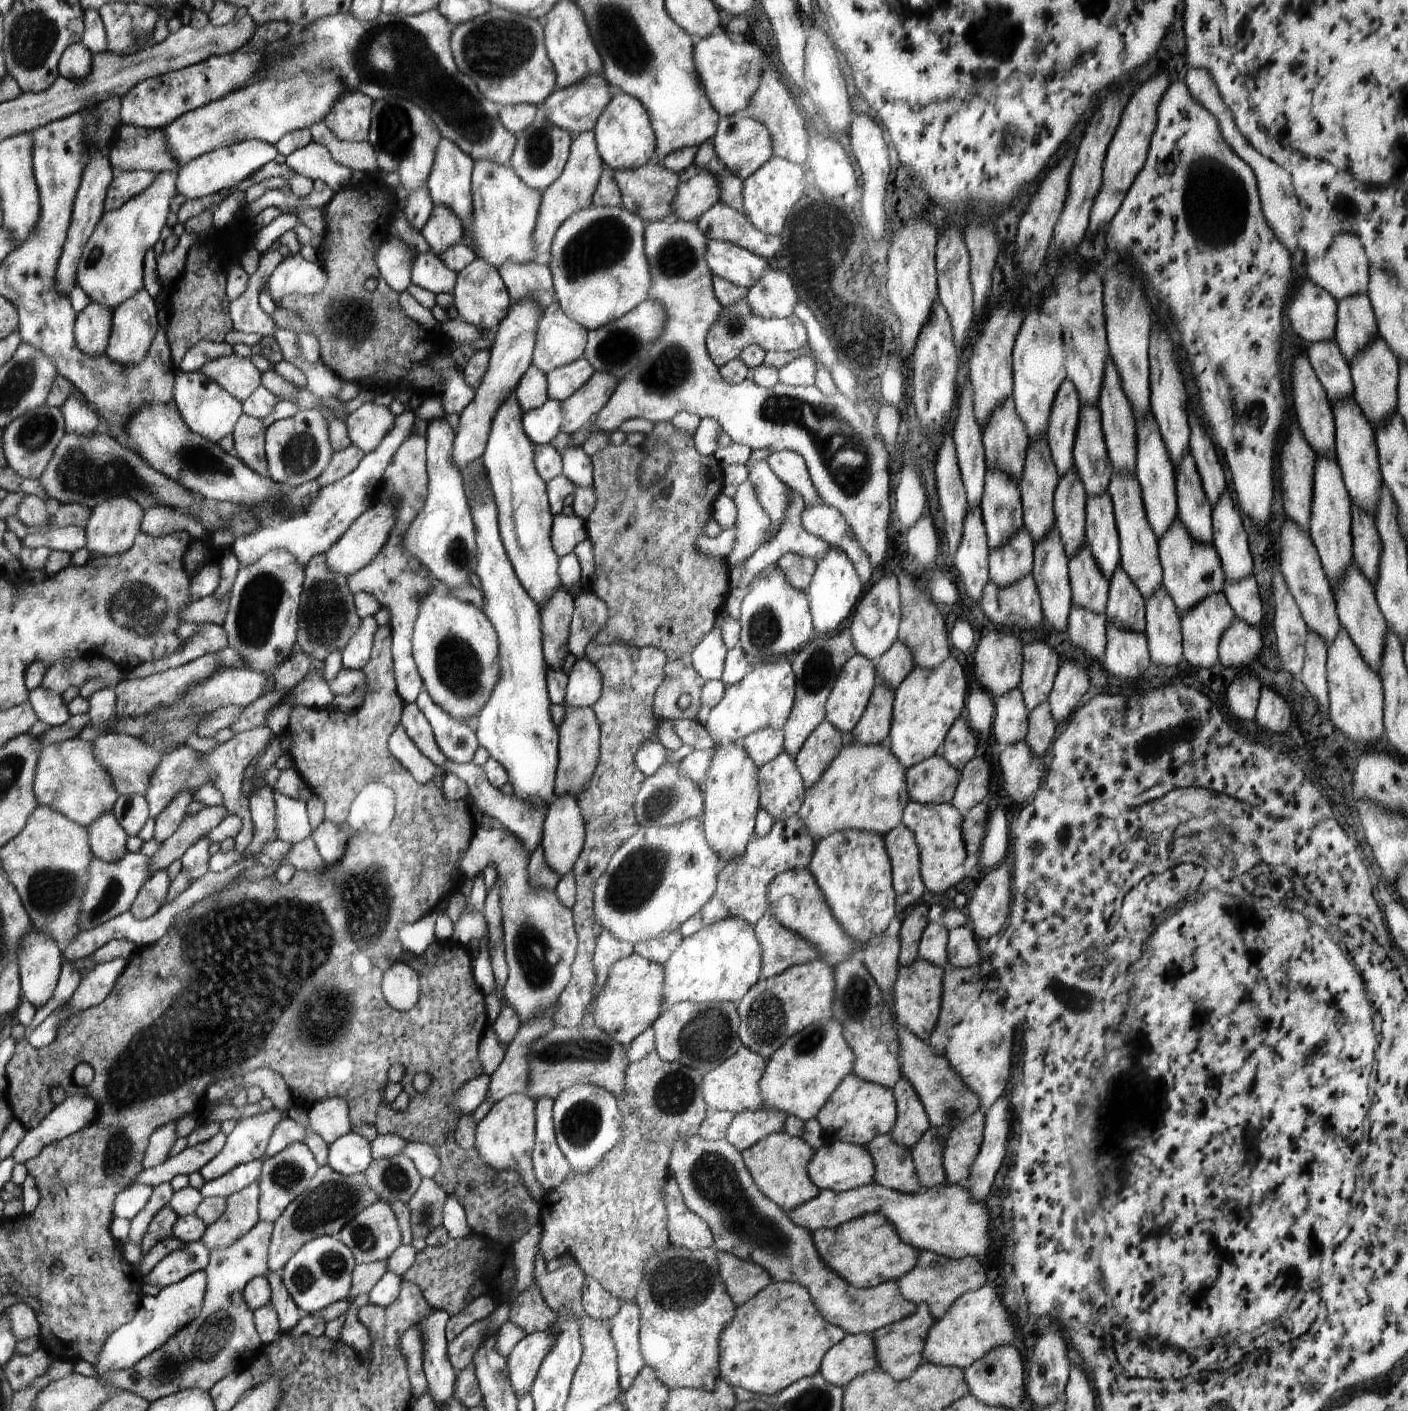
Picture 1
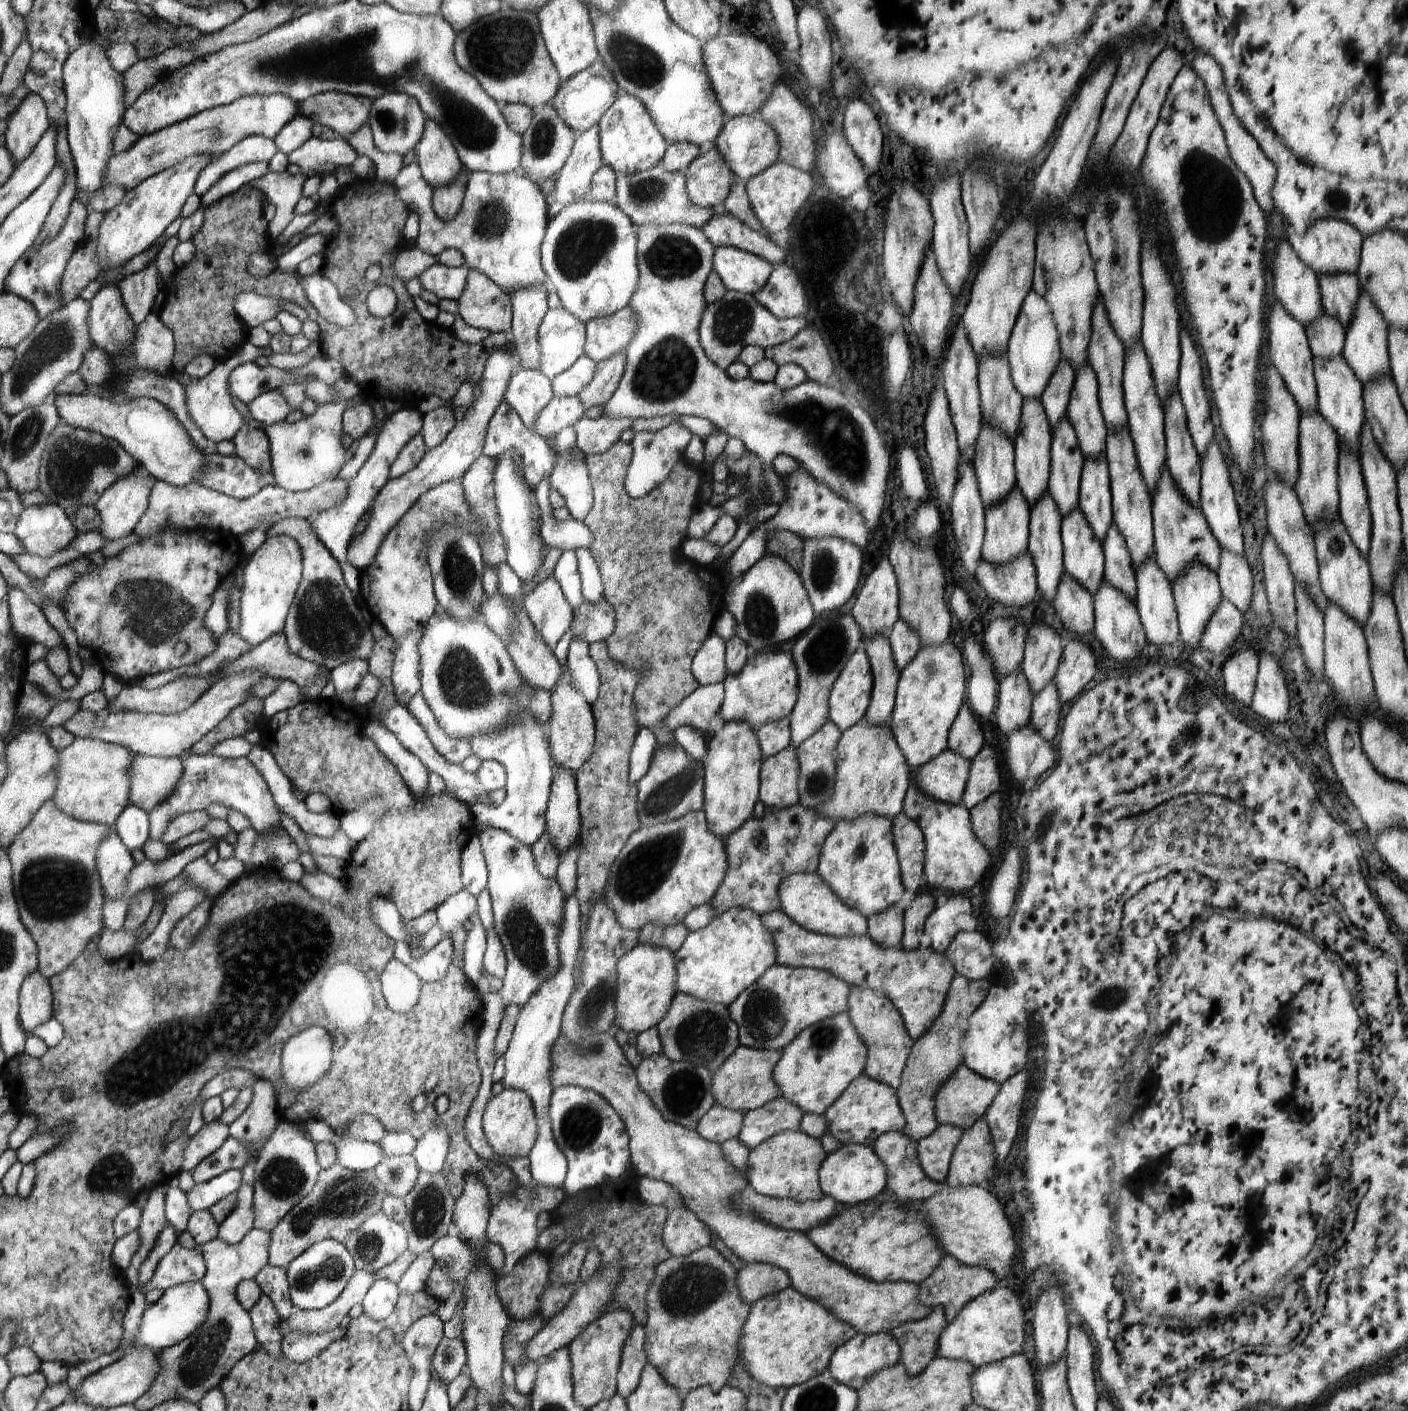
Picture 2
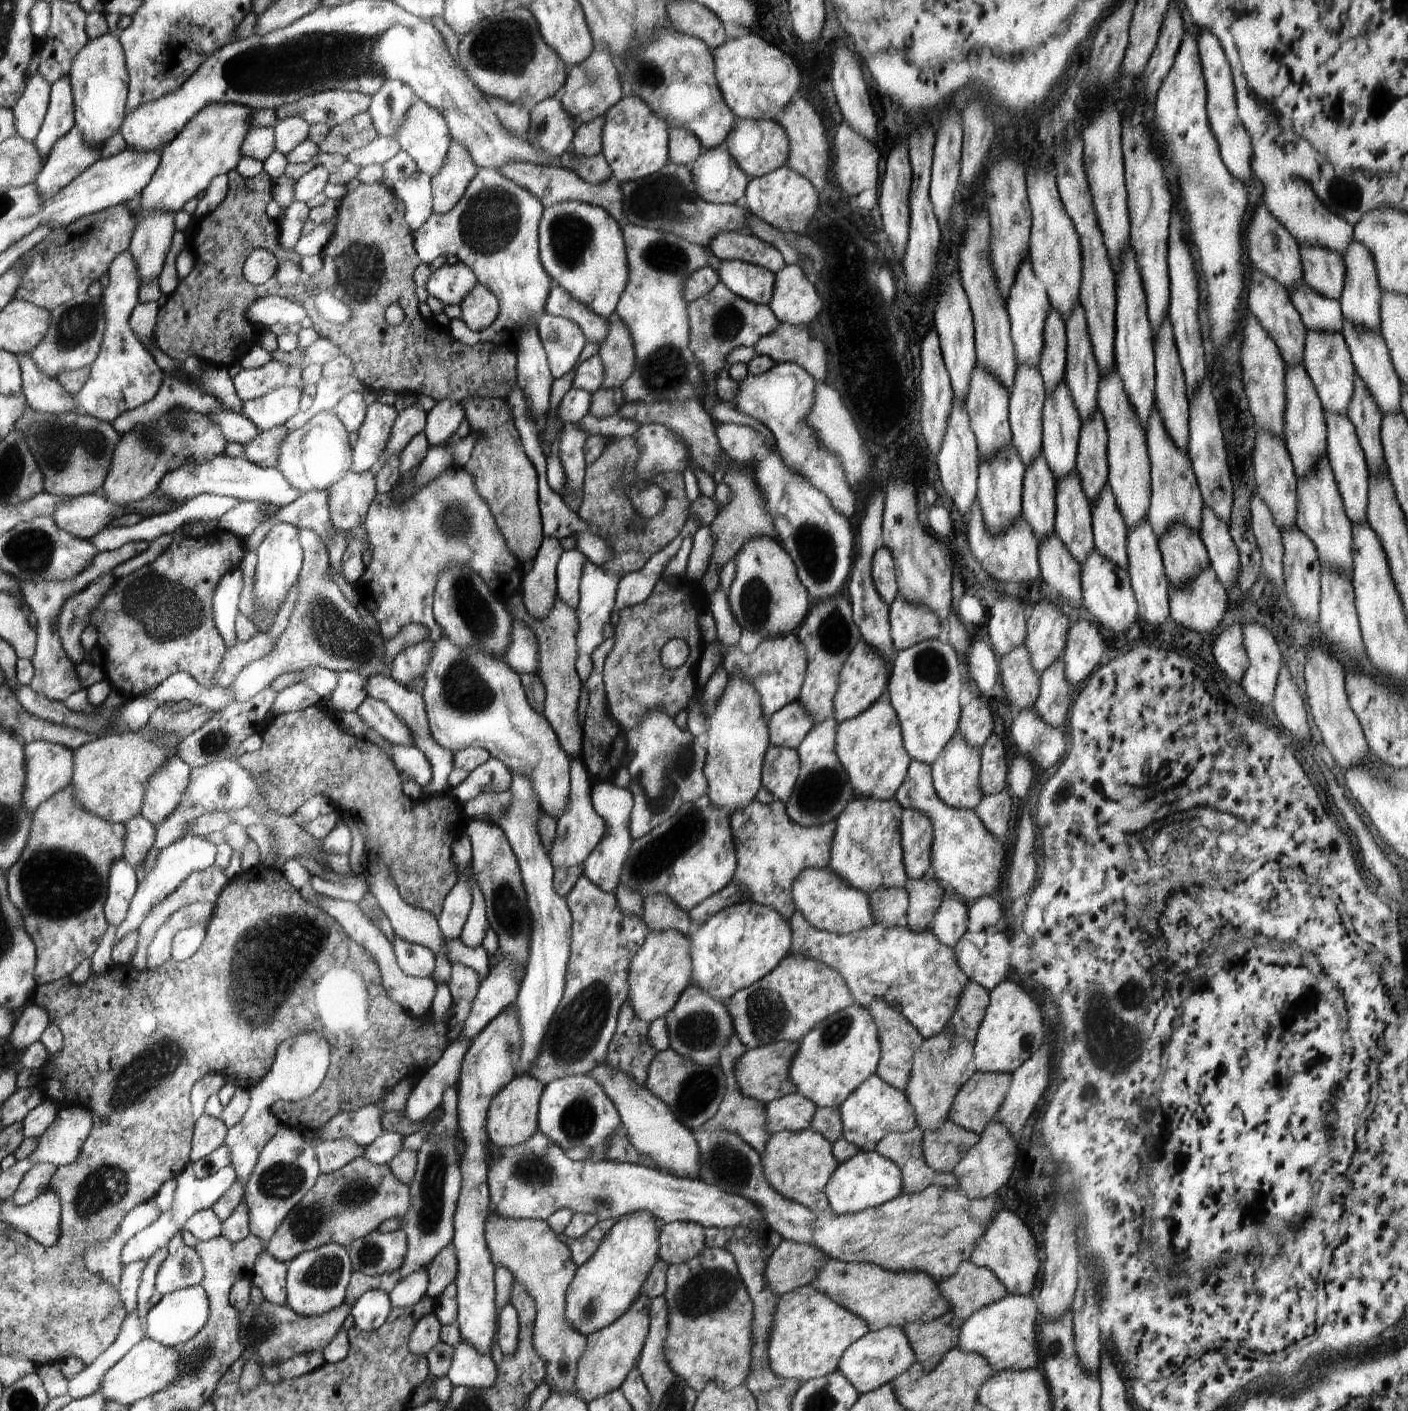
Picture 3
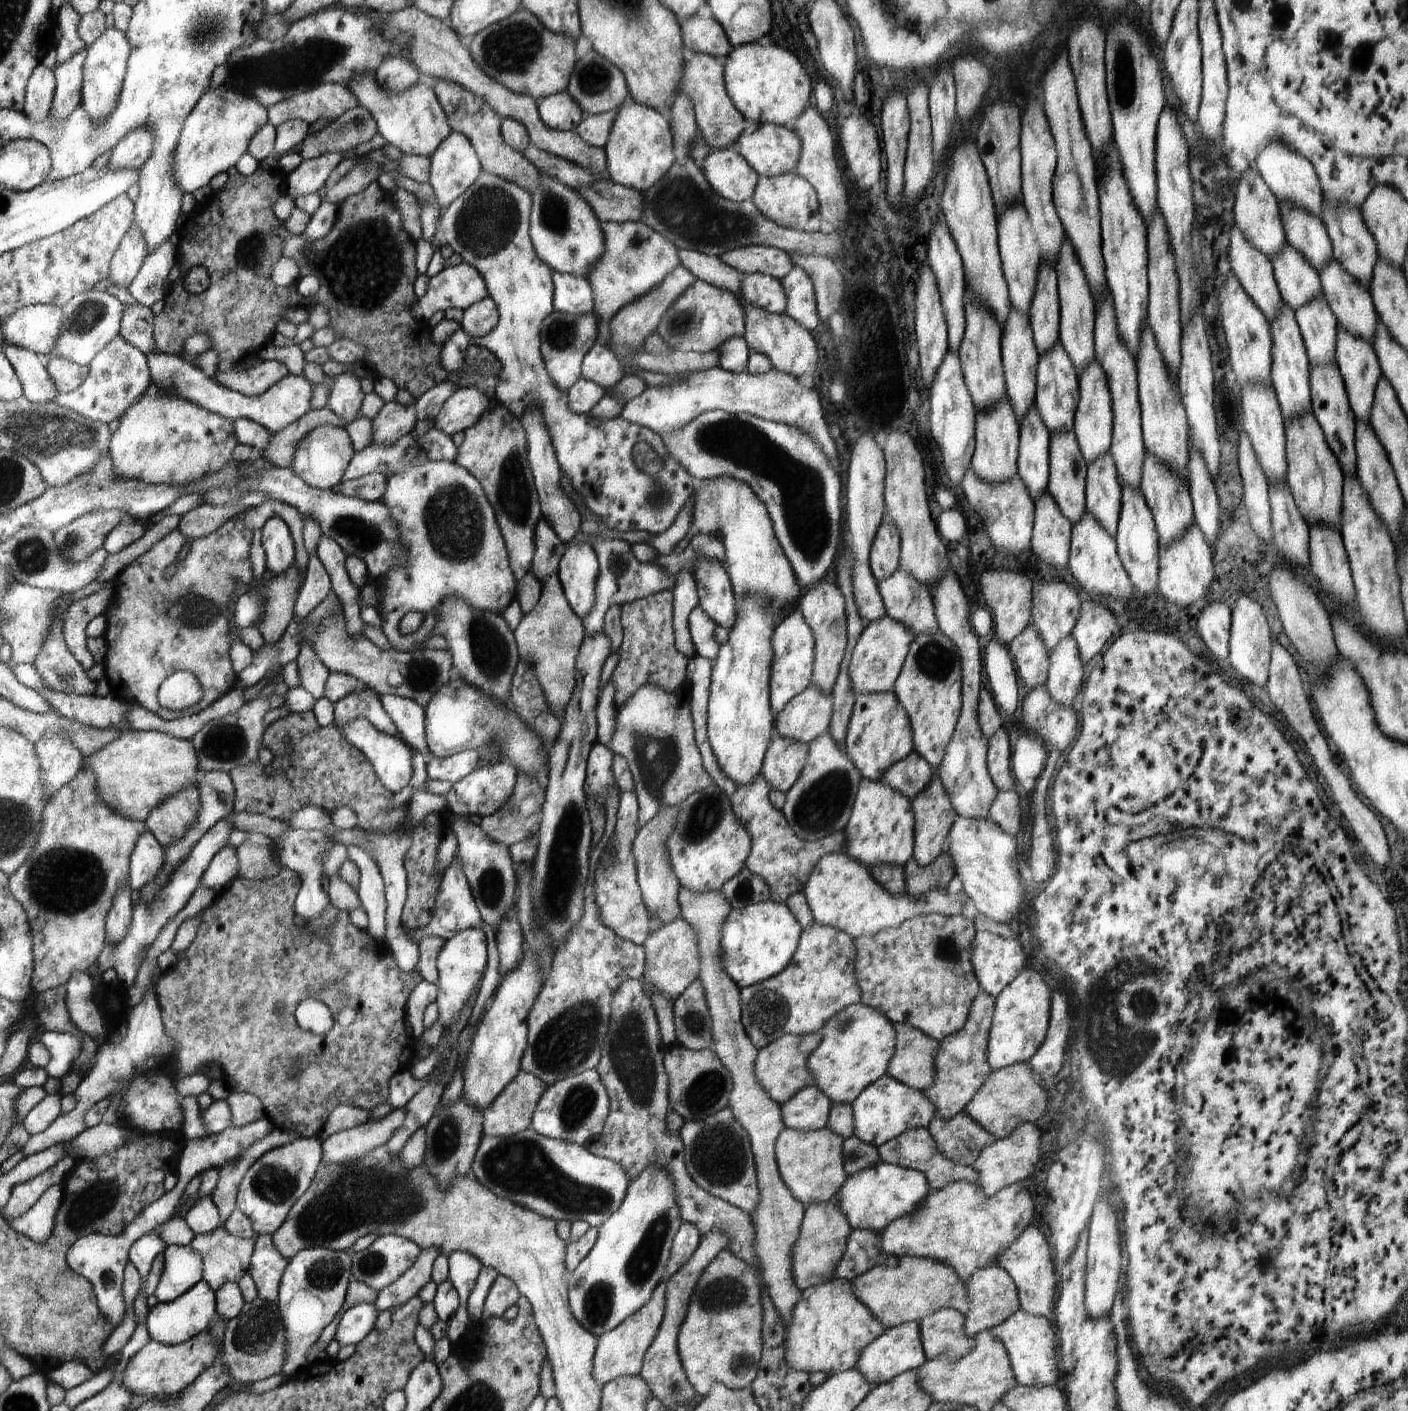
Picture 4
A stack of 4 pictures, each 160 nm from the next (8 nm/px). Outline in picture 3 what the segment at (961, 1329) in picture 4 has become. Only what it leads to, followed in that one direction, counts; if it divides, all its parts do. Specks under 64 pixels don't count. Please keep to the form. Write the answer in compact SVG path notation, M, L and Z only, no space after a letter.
M951 1308L943 1317L902 1326L916 1352L918 1364L922 1364L925 1371L937 1369L942 1358L957 1347L961 1332L952 1325L954 1314Z

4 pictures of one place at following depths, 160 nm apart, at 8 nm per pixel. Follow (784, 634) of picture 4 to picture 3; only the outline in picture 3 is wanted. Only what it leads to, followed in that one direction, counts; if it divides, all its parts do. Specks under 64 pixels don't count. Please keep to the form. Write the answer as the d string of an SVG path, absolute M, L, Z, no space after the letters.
M785 634L764 639L754 652L748 654L740 649L740 645L731 646L725 650L723 665L728 676L740 673L756 687L766 716L772 717L777 710L798 700L807 669L807 652L796 634Z

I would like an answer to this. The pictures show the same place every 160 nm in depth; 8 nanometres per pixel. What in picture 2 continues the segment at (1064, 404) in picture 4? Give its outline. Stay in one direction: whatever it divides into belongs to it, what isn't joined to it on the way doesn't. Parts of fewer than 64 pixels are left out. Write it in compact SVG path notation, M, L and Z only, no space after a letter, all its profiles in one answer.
M1067 416L1051 432L1050 482L1047 492L1058 506L1062 518L1070 516L1072 510L1079 508L1080 478L1084 468L1084 458L1078 448L1078 440Z

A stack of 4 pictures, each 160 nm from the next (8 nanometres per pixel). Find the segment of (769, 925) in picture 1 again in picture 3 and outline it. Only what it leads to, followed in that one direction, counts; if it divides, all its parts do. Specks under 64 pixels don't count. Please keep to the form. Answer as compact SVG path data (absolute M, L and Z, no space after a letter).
M798 910L789 920L789 924L793 932L791 952L802 954L806 958L817 959L818 962L825 963L826 966L832 967L838 974L844 976L845 983L848 984L856 1003L870 1006L870 1002L874 1002L875 999L884 999L886 1003L898 1009L925 1039L942 1033L956 1013L961 995L965 993L966 986L970 982L965 972L956 964L956 952L950 946L941 943L930 930L918 932L901 925L882 926L875 923L857 933L838 935L818 930Z

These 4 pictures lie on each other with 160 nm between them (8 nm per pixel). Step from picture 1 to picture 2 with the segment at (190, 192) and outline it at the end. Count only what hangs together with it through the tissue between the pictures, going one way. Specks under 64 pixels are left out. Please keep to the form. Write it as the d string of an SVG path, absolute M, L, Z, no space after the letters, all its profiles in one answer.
M252 135L244 141L238 142L233 149L214 157L209 166L202 170L197 181L197 195L202 198L208 190L214 188L220 178L230 174L230 170L244 166L244 164L269 163L277 152L274 140L266 136Z

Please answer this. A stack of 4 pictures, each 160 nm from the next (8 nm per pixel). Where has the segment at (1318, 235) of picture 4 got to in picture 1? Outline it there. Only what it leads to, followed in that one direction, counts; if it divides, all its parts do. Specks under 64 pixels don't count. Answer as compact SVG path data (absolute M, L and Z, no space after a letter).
M1367 296L1337 302L1335 342L1348 364L1379 336L1378 324Z

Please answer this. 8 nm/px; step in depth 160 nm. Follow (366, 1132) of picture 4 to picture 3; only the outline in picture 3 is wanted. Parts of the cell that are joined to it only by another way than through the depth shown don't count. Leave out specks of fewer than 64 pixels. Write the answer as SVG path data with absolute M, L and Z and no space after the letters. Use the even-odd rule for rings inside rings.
M474 1038L452 1042L434 1068L420 1076L405 1107L410 1118L416 1122L424 1120L434 1108L443 1103L444 1090L457 1086L462 1072L462 1060L472 1042ZM324 1140L316 1147L317 1159L320 1162L321 1173L330 1173L356 1158L363 1157L366 1147L358 1146L348 1140Z

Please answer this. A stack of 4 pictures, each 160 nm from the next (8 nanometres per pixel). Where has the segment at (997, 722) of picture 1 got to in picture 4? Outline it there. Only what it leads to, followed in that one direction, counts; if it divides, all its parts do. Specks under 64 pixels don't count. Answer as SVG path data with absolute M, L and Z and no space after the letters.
M1032 623L1010 642L1008 650L1014 662L1016 676L1026 687L1034 690L1046 685L1049 651Z

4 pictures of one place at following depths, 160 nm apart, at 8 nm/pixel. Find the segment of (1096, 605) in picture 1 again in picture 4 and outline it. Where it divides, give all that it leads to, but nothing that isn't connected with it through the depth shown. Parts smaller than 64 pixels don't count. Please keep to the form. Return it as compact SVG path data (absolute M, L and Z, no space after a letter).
M1073 430L1051 434L1050 443L1050 478L1047 493L1054 498L1060 512L1070 520L1070 523L1076 524L1082 518L1082 514L1086 514L1087 464L1082 458Z

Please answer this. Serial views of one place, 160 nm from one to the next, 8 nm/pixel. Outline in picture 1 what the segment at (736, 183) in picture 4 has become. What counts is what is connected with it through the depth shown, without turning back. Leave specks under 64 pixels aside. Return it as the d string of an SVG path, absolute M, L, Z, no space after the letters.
M693 165L678 176L672 215L675 220L696 223L720 199L721 188L717 176L705 167Z

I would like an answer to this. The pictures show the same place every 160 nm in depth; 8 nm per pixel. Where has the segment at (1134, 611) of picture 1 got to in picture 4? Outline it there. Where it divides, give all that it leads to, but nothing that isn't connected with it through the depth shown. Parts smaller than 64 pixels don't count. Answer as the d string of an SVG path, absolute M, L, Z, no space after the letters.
M1109 451L1102 458L1094 460L1094 464L1087 466L1086 495L1086 512L1102 526L1102 530L1106 530L1106 534L1116 538L1122 490Z

